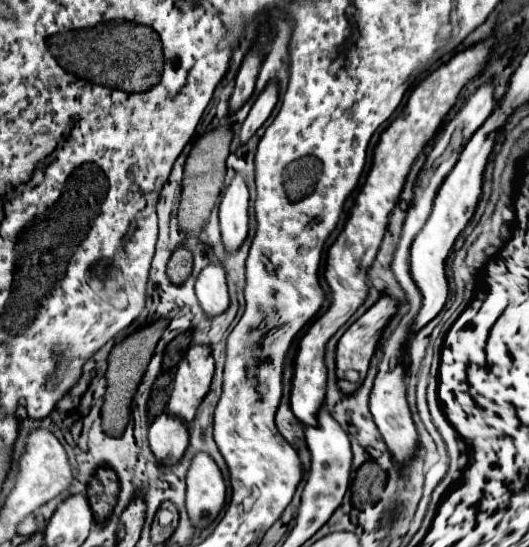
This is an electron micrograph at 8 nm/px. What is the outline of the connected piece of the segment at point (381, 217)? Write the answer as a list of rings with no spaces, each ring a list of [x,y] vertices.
[[[488,41],[478,43],[458,55],[454,55],[448,63],[440,65],[434,73],[430,73],[408,97],[406,107],[402,113],[388,125],[388,129],[380,135],[380,141],[374,149],[374,161],[372,169],[366,177],[366,183],[362,191],[356,197],[354,209],[350,213],[350,219],[338,239],[328,249],[328,261],[324,277],[332,291],[332,303],[330,307],[308,327],[304,337],[298,343],[298,353],[294,359],[294,375],[292,375],[292,393],[290,393],[290,409],[296,415],[296,419],[308,427],[318,427],[318,411],[324,403],[326,393],[326,365],[324,365],[324,349],[328,339],[356,313],[356,309],[366,301],[368,297],[368,267],[372,265],[376,251],[382,243],[382,237],[386,233],[388,215],[394,209],[404,179],[414,163],[414,159],[424,149],[426,141],[436,133],[446,113],[456,103],[462,87],[478,75],[486,61],[490,59],[492,45]]]

